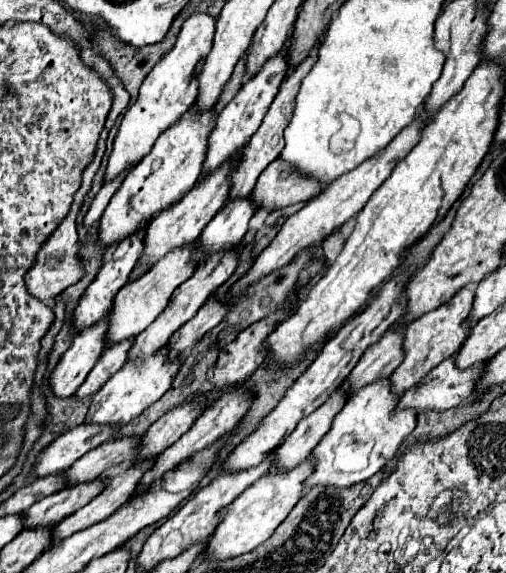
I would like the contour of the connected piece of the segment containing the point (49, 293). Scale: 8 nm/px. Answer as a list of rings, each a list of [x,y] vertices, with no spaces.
[[[85,172],[85,178],[83,178],[83,184],[71,204],[71,210],[69,210],[69,216],[63,220],[63,224],[53,232],[53,236],[49,236],[49,240],[45,242],[45,246],[41,248],[41,252],[37,254],[37,260],[33,264],[33,268],[27,272],[25,276],[25,284],[27,284],[27,290],[31,296],[35,296],[37,300],[51,300],[51,298],[57,298],[65,288],[77,284],[83,276],[85,276],[85,266],[83,266],[83,260],[81,260],[81,254],[79,254],[79,244],[77,244],[77,214],[83,206],[83,200],[87,196],[87,192],[91,190],[91,180],[93,180],[93,172]]]

